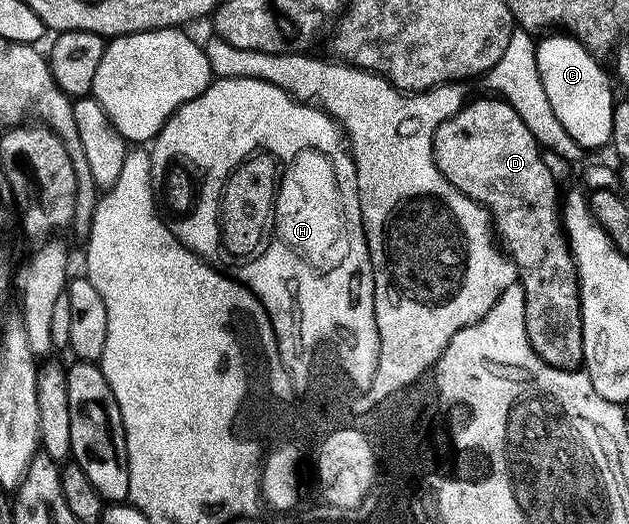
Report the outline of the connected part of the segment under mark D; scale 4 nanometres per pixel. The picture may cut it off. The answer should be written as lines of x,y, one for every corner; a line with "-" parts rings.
487,96
483,102
474,102
457,111
454,117
441,123
433,131
434,136
434,165
440,168
440,172
459,190
464,196
468,196
474,202
479,202
485,210
490,211
490,217
494,223
497,237
500,239
500,246
503,251
518,265
518,282
526,293
526,327
528,328
528,340
532,348
540,356
542,362
546,362
557,370
581,371
584,366
584,328
582,327
582,289
578,283
578,266
574,263
574,253
570,250
570,239
566,237
564,223
559,214
560,194
558,198
558,182
550,171
548,163
542,159
544,150
533,138
532,132
528,130
527,124
517,115
517,112
505,100
495,100

